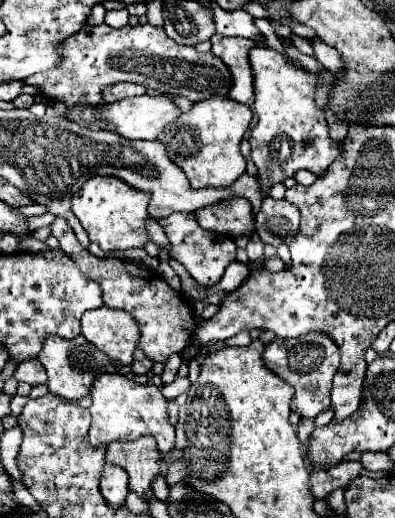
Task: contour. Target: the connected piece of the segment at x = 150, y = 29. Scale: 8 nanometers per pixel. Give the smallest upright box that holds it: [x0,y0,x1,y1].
[23,25,231,113]

